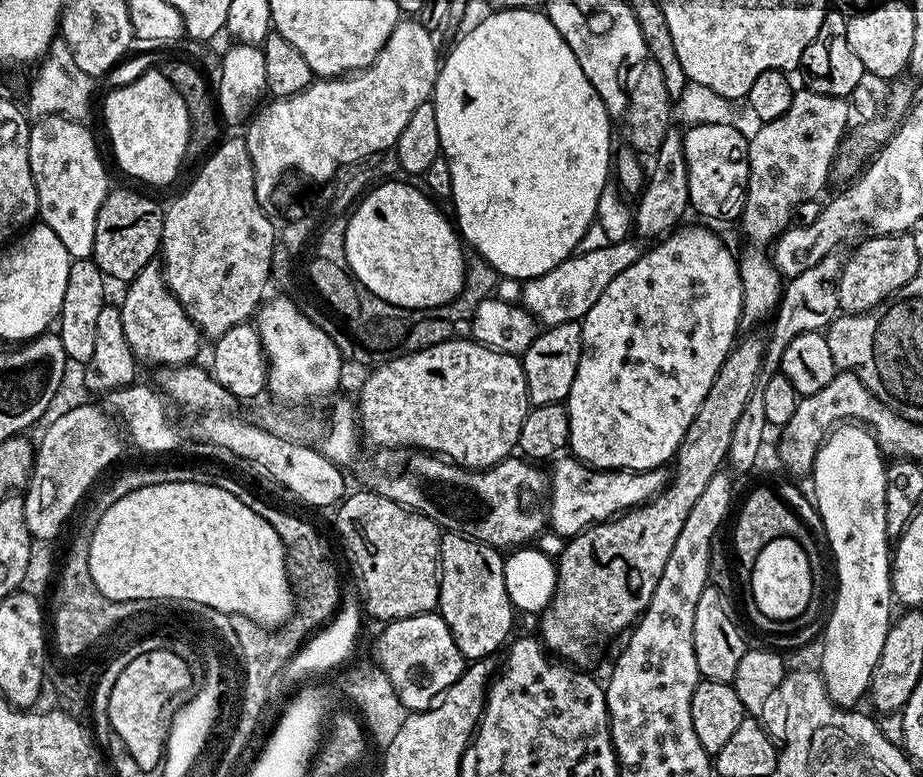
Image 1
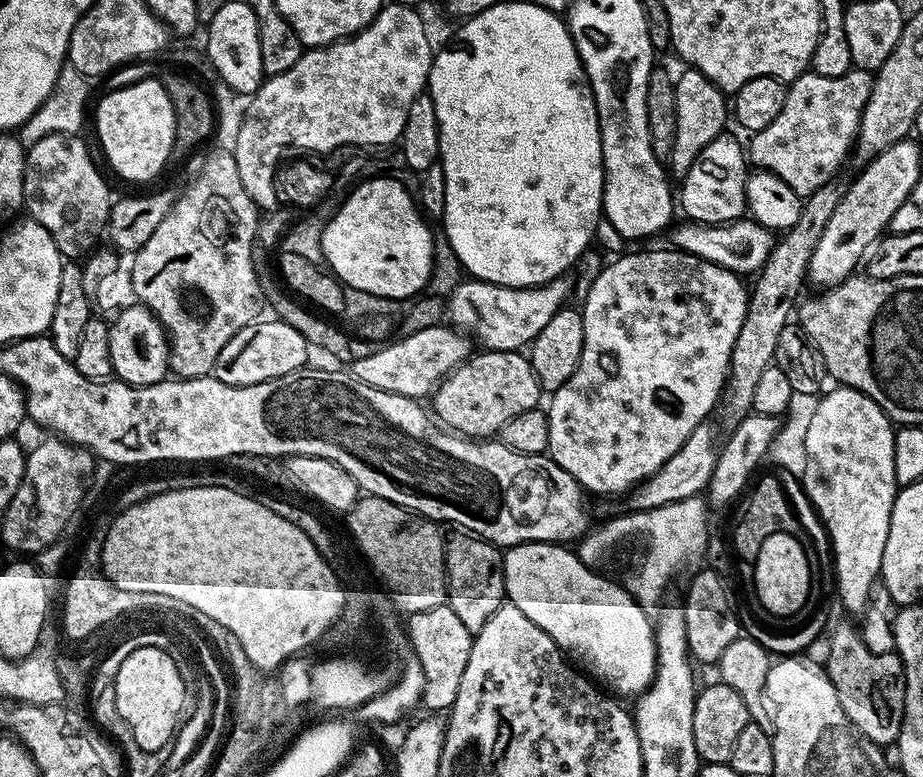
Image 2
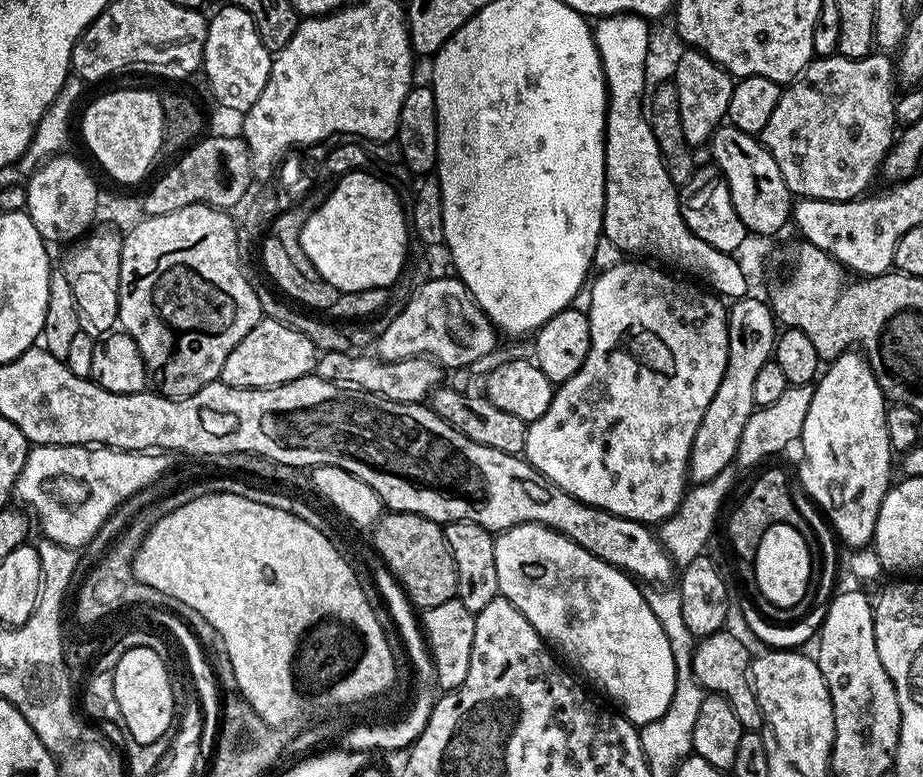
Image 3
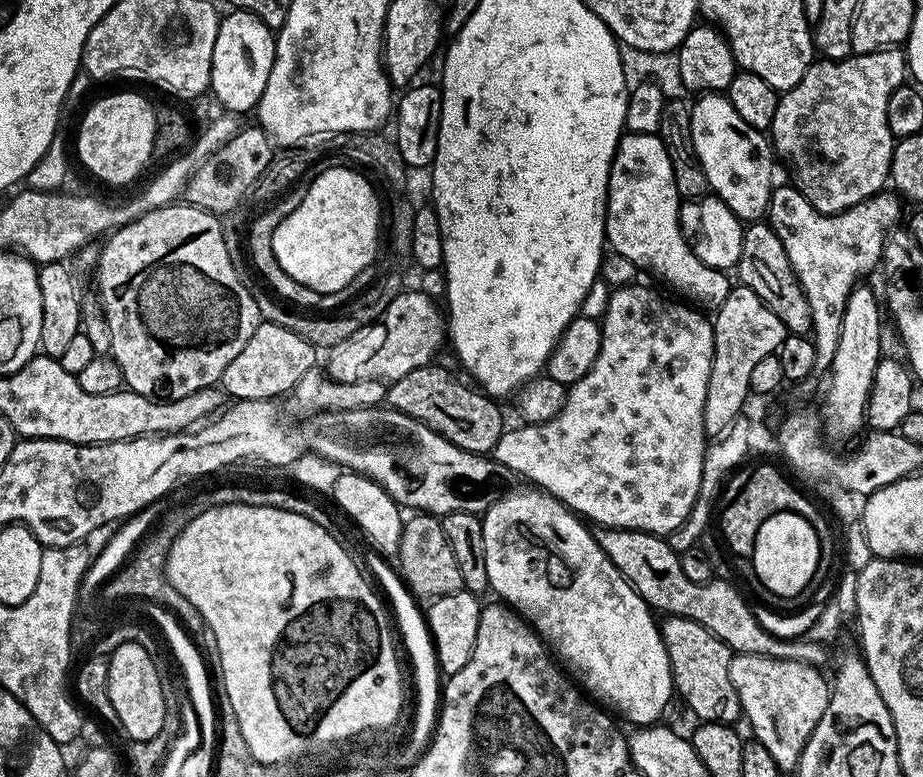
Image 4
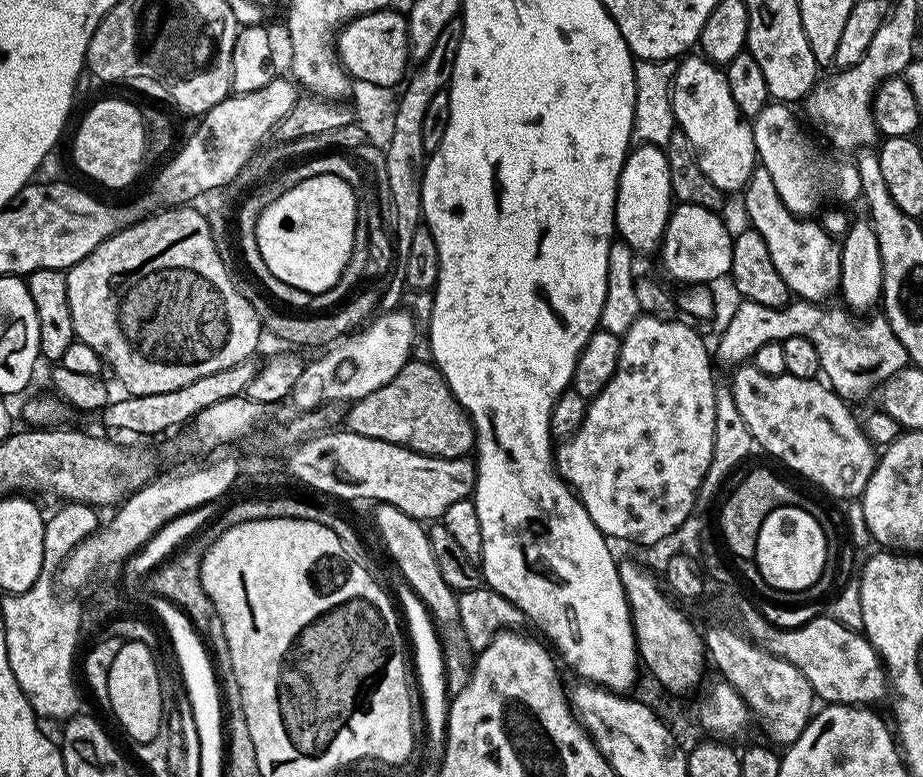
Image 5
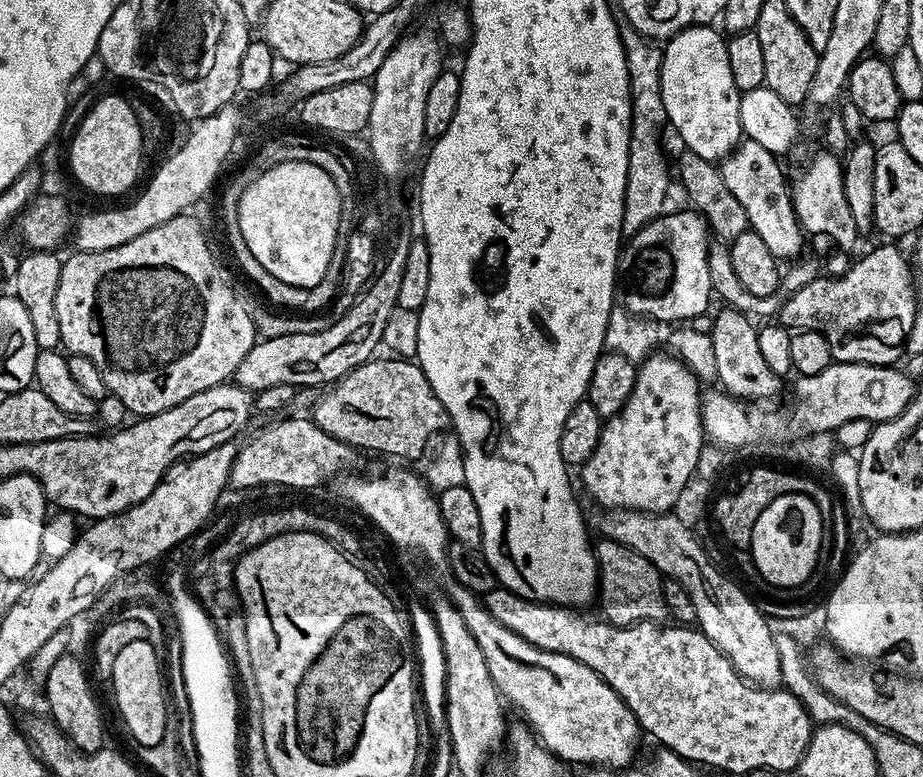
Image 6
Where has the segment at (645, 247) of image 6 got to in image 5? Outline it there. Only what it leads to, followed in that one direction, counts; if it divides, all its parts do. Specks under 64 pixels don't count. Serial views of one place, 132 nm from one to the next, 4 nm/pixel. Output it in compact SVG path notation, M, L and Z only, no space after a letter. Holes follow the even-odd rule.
M677 203L668 218L664 237L660 240L658 257L664 272L672 280L677 280L680 286L707 286L712 279L729 274L732 271L732 241L733 233L728 233L720 212L711 212L702 206Z

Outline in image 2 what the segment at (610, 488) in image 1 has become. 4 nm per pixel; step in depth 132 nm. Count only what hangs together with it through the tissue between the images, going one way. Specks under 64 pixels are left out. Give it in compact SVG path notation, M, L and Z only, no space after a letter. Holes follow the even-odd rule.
M705 422L698 425L690 434L690 438L686 438L686 442L682 442L682 446L678 451L665 462L665 464L655 472L654 475L646 480L641 480L639 484L633 487L632 491L627 493L627 507L633 512L641 512L642 510L654 510L654 506L666 506L666 502L682 502L682 498L690 498L691 496L699 496L707 489L710 478L714 474L714 466L716 465L716 453L718 451L718 440L716 444L716 428L712 422Z

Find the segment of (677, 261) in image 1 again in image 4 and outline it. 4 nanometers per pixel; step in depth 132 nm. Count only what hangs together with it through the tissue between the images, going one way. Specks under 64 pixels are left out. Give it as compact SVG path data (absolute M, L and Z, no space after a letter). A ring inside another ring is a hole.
M633 282L611 293L608 305L602 317L602 350L594 366L577 384L568 388L568 397L562 410L554 418L541 424L524 424L520 428L509 427L501 436L494 449L494 459L504 465L509 473L521 472L528 480L533 480L537 489L561 500L577 516L596 526L605 528L633 528L643 532L652 532L656 536L667 537L686 522L702 482L704 453L706 451L706 433L704 431L704 407L706 406L706 386L710 386L710 370L714 358L714 334L712 320L703 311L687 303L675 304L672 300L663 300L652 288L641 282Z

